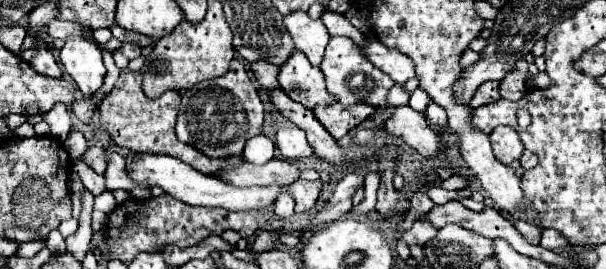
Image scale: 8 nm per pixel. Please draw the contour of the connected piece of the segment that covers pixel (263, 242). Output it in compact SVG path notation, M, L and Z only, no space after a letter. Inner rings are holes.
M263 231L263 233L257 235L257 241L251 245L251 249L253 249L253 251L269 251L269 249L275 247L275 239L277 239L277 237L275 237L273 233Z

